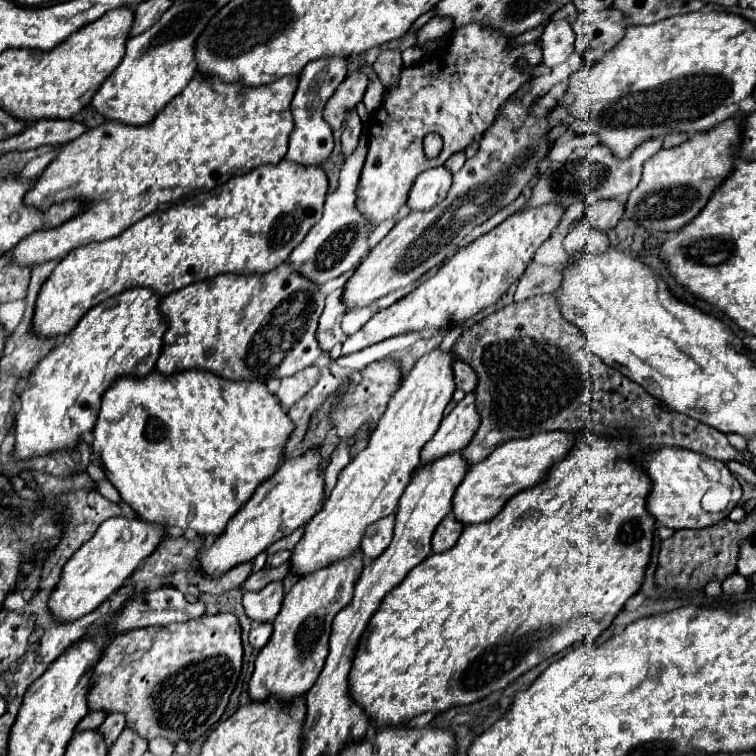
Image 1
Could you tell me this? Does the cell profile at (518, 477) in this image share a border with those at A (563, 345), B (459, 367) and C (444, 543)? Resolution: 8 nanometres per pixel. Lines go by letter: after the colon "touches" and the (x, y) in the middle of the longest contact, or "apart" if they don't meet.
A: touches (540, 432)
B: apart
C: touches (458, 519)

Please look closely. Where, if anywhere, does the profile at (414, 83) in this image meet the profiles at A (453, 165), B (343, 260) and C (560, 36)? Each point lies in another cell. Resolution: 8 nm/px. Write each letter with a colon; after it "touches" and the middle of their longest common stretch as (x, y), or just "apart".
A: touches (452, 155)
B: touches (357, 184)
C: touches (541, 51)

